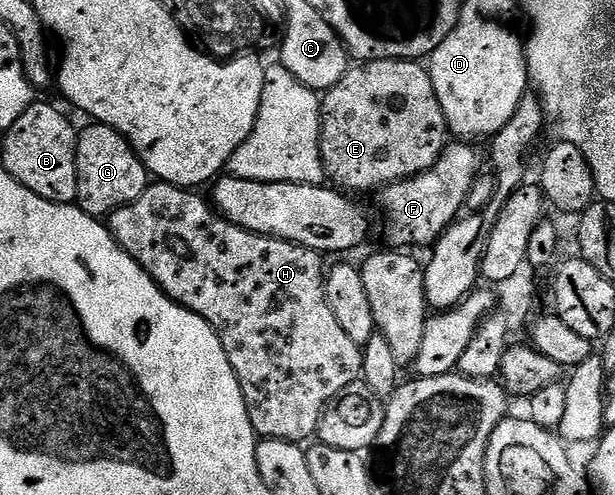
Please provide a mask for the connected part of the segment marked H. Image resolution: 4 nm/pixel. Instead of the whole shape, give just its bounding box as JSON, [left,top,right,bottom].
[107,183,386,453]

